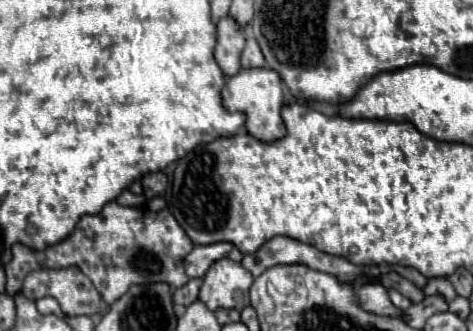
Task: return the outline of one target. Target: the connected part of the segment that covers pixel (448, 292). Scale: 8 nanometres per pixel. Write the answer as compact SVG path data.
M431 277L427 281L427 285L423 287L425 295L441 295L445 301L453 301L453 297L457 297L451 281L447 277Z

